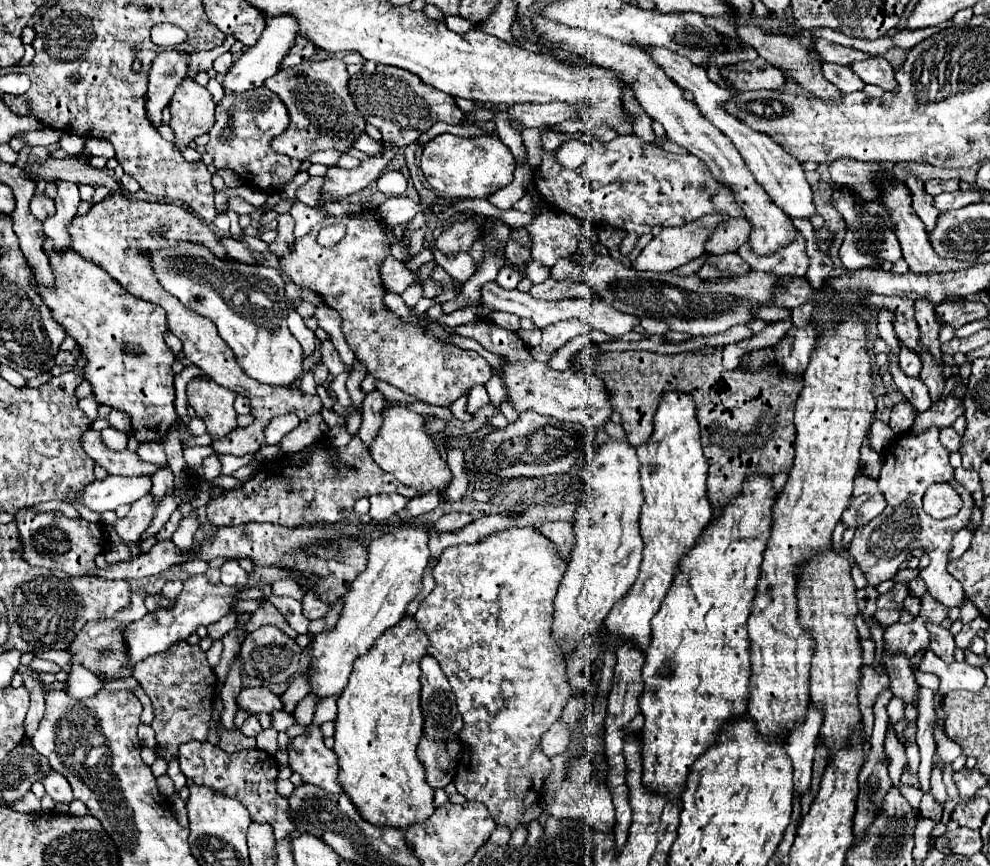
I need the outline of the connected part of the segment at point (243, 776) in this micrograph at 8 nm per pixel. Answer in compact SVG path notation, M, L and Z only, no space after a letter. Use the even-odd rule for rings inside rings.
M189 741L179 747L179 767L185 773L185 777L193 779L195 785L211 787L215 793L241 801L245 805L245 809L249 809L255 823L273 825L277 839L295 837L293 823L287 815L289 803L275 789L275 779L277 779L275 757L267 755L261 749L251 749L251 751L243 751L243 753L225 753L221 747L215 747L207 741L205 743Z

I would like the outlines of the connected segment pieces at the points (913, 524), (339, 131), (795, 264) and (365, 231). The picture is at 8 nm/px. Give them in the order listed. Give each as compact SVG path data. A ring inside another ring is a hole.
M929 427L923 433L903 433L883 451L883 467L879 475L879 491L889 497L885 511L863 527L855 529L849 553L853 555L857 567L867 577L869 585L879 585L897 575L897 569L911 553L913 547L923 547L931 563L921 569L923 581L929 593L945 607L961 607L967 601L963 585L947 573L947 555L951 551L951 539L957 529L971 523L971 495L953 479L953 467L949 465L949 451L939 441L939 427ZM931 483L957 485L957 493L963 499L963 507L955 517L933 519L923 511L923 495Z
M325 59L307 63L307 69L291 69L291 75L277 75L267 81L267 87L275 91L289 111L289 127L285 133L271 141L273 151L291 159L307 159L315 151L337 149L347 153L355 139L365 133L367 121L355 109L355 103L347 89L349 73L341 59ZM315 83L315 85L313 85Z
M797 233L795 241L787 243L785 247L779 247L775 253L765 257L753 253L749 243L743 243L737 253L751 265L753 271L771 271L777 275L805 277L809 267L809 257L805 253L805 237L801 233Z
M357 213L337 219L327 217L325 225L331 223L343 223L347 227L345 237L337 247L321 247L315 237L317 231L311 231L305 237L295 239L291 253L281 259L281 271L295 285L317 293L325 305L341 315L345 339L367 371L379 381L385 381L423 403L441 407L449 407L459 395L469 393L473 385L485 385L493 375L493 369L481 355L439 343L435 337L425 335L427 329L423 325L405 327L399 315L387 309L379 273L381 261L389 249L385 223L375 213Z

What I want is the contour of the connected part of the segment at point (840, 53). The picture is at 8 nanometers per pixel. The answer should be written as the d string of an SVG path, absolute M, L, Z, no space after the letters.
M817 39L817 51L821 53L821 57L825 61L831 61L831 63L837 63L837 65L845 65L845 67L851 67L851 63L855 63L855 61L877 57L877 55L871 55L871 53L865 53L865 51L857 51L853 47L843 47L843 45L837 45L837 43L831 43L831 41L823 41L823 39Z

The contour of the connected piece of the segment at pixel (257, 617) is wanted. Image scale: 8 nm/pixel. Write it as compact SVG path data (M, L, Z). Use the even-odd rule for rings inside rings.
M263 599L261 605L259 605L259 609L251 613L249 621L245 623L245 633L251 633L251 631L255 631L255 629L259 629L259 627L263 627L263 625L275 625L275 627L279 627L285 635L289 635L289 637L293 637L293 639L297 637L297 631L293 631L293 629L289 627L289 623L285 621L285 617L283 617L267 599Z

